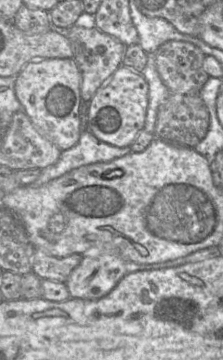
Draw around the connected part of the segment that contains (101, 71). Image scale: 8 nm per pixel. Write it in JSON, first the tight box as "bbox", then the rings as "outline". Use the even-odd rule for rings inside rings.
{"bbox":[59,24,126,102],"outline":[[[74,24],[68,28],[59,28],[62,34],[69,39],[74,50],[73,59],[76,61],[81,72],[81,97],[90,102],[97,90],[105,81],[120,67],[125,54],[126,45],[116,38],[99,30],[97,27],[84,27]],[[102,46],[103,53],[98,53],[97,48]]]}

